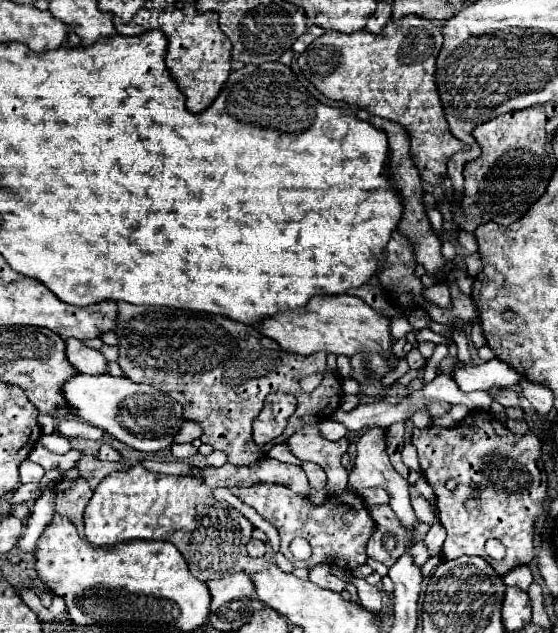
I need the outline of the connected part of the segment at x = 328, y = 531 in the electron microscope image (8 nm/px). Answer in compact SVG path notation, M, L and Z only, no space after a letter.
M254 486L254 488L236 488L238 498L252 506L264 520L268 520L280 534L282 548L280 552L288 558L294 560L290 554L290 542L294 538L306 538L312 546L312 556L306 560L306 568L316 566L316 564L332 564L338 568L350 568L356 570L358 566L366 564L366 542L372 536L374 522L362 502L360 496L354 492L346 490L340 496L328 498L324 506L312 508L308 506L308 498L300 498L292 494L286 486Z

